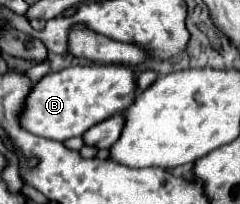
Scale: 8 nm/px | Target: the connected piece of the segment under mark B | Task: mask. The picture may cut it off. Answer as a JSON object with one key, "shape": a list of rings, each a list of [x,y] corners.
{"shape":[[[119,63],[75,65],[57,73],[49,73],[41,81],[37,81],[25,101],[21,125],[39,137],[67,141],[71,137],[83,135],[89,127],[127,111],[135,97],[137,79],[133,67]]]}

